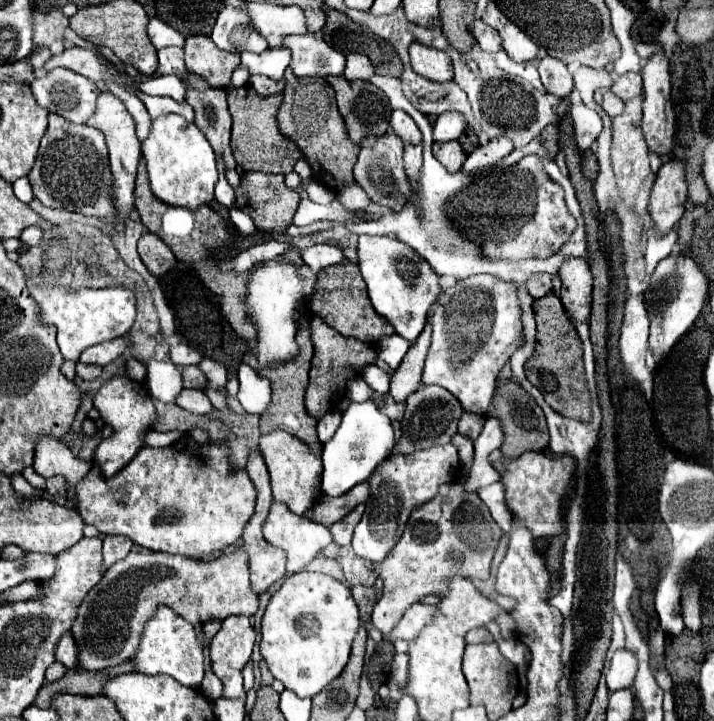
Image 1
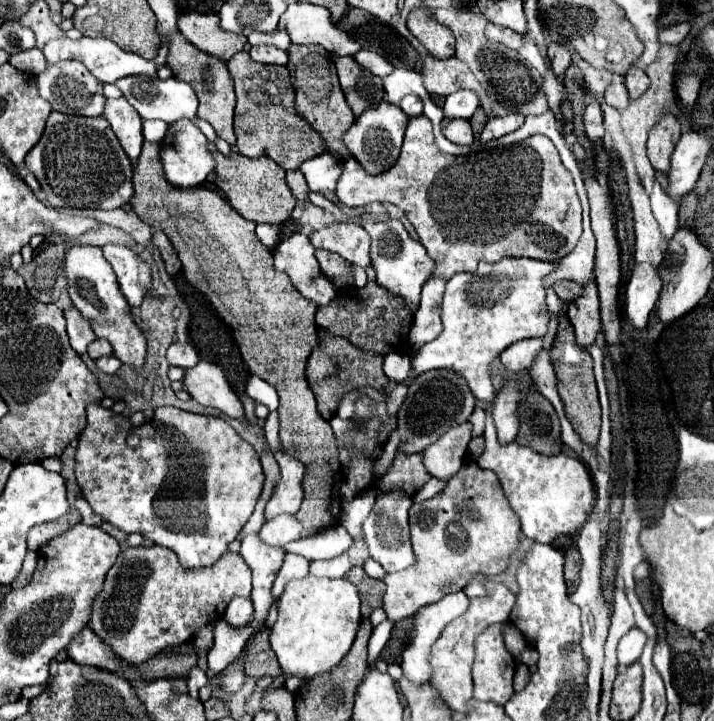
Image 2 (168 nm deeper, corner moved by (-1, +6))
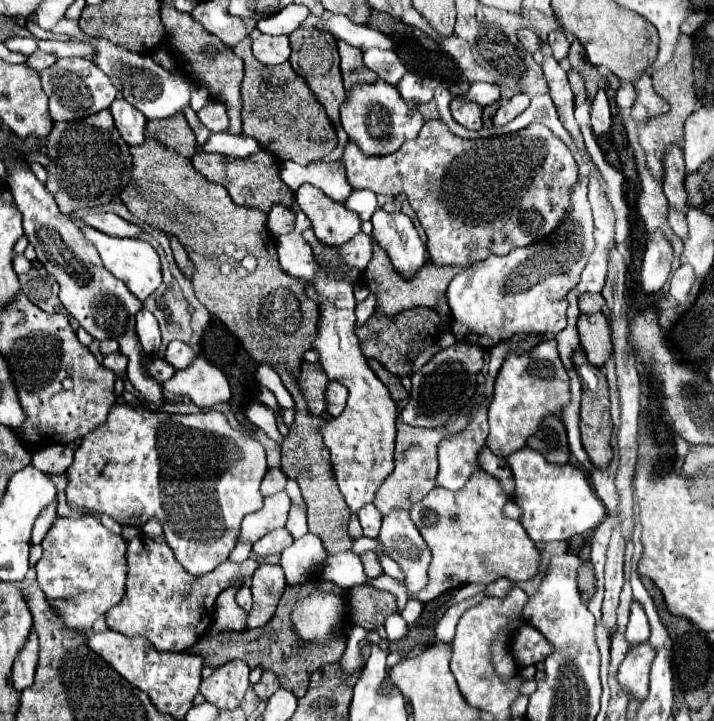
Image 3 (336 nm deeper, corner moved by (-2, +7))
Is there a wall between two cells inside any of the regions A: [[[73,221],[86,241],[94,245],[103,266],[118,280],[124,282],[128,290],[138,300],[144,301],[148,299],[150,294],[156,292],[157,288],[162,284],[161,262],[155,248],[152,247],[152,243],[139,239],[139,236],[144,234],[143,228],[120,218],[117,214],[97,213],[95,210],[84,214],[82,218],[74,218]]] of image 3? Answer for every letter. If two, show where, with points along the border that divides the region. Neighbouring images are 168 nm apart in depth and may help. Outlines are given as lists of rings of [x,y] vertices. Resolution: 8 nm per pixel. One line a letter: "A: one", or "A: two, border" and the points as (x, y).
A: two, border (81, 218), (85, 223), (109, 235), (138, 238)

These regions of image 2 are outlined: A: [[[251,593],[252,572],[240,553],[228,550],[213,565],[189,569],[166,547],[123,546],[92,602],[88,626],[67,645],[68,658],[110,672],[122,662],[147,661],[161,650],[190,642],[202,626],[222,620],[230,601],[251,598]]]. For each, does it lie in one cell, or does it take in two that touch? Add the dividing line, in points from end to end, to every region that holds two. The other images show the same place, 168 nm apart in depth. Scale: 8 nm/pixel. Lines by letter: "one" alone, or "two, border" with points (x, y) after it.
A: two, border (87, 628), (105, 644), (121, 662)

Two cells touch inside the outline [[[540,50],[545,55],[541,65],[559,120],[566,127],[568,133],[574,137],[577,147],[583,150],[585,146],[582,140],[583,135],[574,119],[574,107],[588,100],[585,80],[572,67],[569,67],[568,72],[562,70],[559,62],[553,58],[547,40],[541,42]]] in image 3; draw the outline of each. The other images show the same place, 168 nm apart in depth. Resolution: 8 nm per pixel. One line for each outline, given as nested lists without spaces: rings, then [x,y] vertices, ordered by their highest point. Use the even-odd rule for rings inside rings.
[[[547,40],[541,42],[540,50],[543,55],[545,55],[543,64],[541,65],[544,77],[550,88],[550,97],[552,97],[552,101],[554,101],[554,107],[556,107],[559,120],[566,127],[568,133],[574,137],[577,142],[577,147],[583,150],[585,146],[582,140],[583,135],[574,119],[575,100],[569,84],[567,72],[562,70],[559,62],[553,58],[553,53],[551,53],[551,49],[549,49]]]
[[[569,67],[567,77],[573,92],[575,105],[581,105],[582,103],[586,102],[588,97],[584,78],[580,75],[580,73],[576,72],[576,70],[573,70],[572,67]]]

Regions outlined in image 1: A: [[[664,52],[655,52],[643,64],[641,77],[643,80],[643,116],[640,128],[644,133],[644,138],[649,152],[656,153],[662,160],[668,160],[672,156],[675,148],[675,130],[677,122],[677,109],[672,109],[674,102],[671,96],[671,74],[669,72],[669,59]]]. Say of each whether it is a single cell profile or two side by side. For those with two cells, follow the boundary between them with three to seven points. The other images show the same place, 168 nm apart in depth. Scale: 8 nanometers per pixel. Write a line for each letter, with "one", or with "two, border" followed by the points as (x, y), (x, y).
A: one

